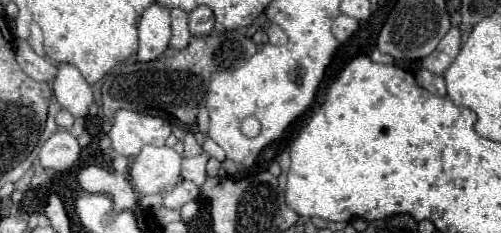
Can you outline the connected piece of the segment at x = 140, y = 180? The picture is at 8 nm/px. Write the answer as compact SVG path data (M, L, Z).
M143 146L131 160L129 176L139 194L165 194L181 174L181 156L167 146Z

